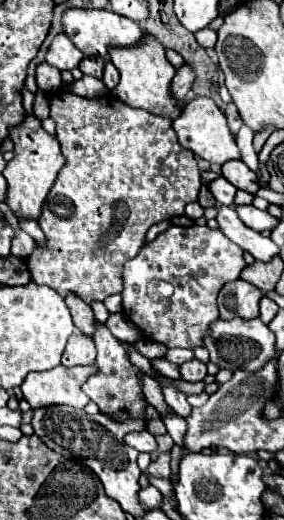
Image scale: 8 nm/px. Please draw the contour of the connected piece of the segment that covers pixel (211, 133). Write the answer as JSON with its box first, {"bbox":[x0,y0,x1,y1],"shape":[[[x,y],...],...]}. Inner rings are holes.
{"bbox":[173,97,241,165],"shape":[[[195,97],[195,99],[187,101],[181,107],[181,115],[177,119],[173,119],[173,129],[179,137],[179,143],[185,149],[191,149],[197,157],[203,157],[209,163],[223,165],[225,161],[241,157],[239,149],[235,145],[235,139],[227,127],[223,111],[209,97]]]}

